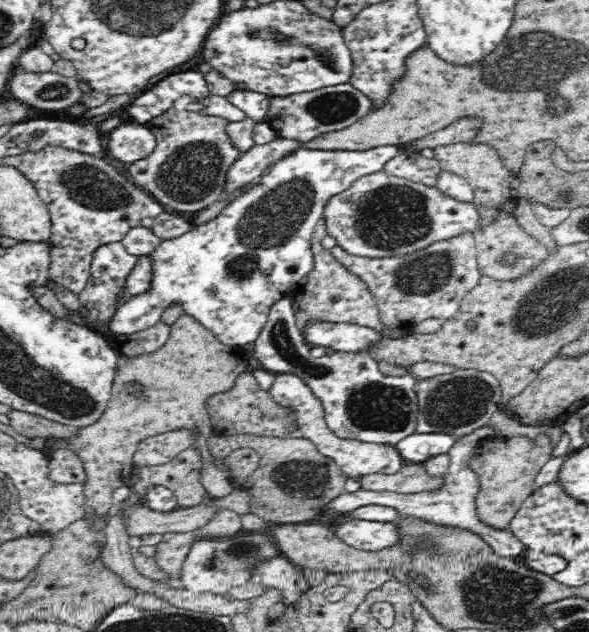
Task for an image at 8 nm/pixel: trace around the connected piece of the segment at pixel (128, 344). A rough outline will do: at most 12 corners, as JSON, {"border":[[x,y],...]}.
{"border":[[159,320],[136,334],[107,333],[119,355],[138,357],[165,346],[170,327]]}

